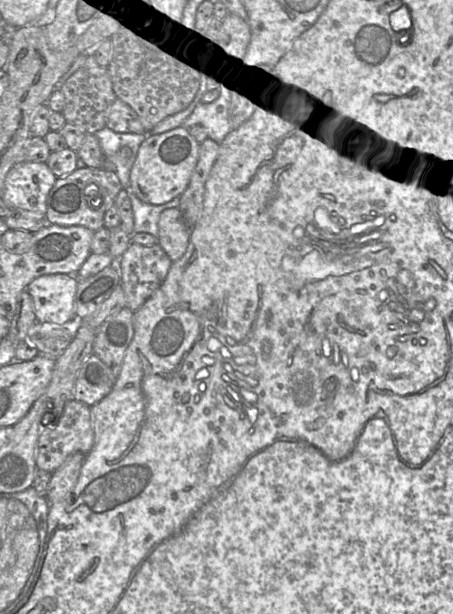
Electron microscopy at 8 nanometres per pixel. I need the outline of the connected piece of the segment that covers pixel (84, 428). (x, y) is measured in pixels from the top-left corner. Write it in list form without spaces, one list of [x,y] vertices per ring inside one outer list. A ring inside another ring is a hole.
[[[72,399],[66,402],[61,416],[49,425],[41,427],[36,447],[37,469],[54,472],[74,453],[89,453],[93,446],[94,432],[91,407]]]

